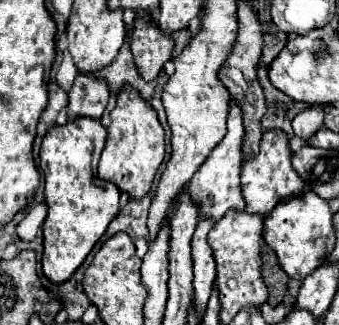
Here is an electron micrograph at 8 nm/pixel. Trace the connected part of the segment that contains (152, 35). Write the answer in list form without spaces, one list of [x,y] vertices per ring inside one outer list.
[[[138,16],[138,20],[134,22],[130,48],[140,76],[146,78],[146,82],[152,82],[158,78],[164,62],[172,58],[174,40],[170,34],[162,34],[152,18]]]

